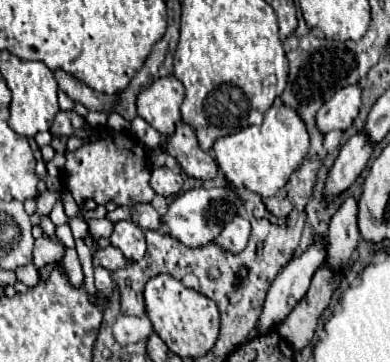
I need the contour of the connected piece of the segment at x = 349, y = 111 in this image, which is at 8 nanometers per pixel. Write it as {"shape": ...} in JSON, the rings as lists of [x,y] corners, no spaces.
{"shape":[[[349,85],[339,89],[329,101],[323,103],[323,107],[317,113],[317,127],[323,133],[329,133],[333,129],[347,129],[353,119],[359,113],[361,105],[361,85]]]}

